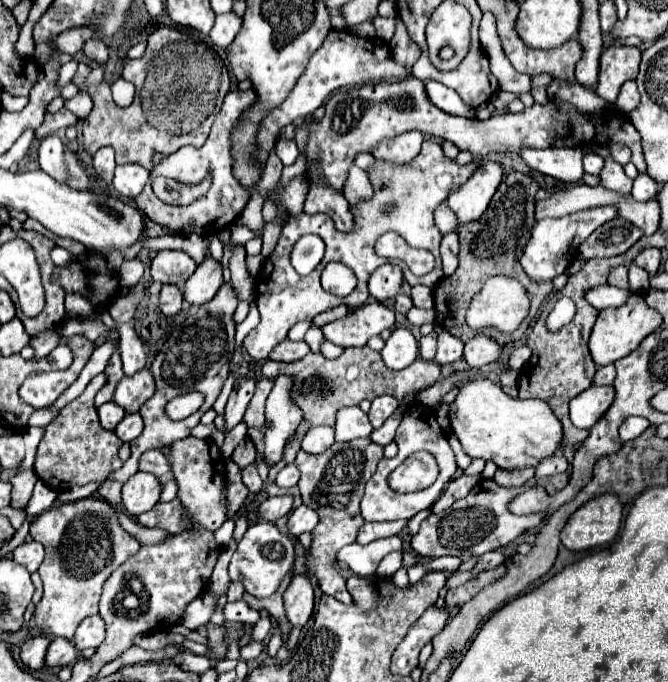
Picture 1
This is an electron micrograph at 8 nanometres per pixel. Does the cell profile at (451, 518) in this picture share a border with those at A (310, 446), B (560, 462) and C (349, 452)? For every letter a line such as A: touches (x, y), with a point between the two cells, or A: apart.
A: apart
B: touches (550, 476)
C: apart

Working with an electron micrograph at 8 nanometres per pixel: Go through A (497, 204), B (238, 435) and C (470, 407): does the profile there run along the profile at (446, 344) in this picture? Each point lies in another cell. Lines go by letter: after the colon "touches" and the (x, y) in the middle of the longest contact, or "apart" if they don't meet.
A: touches (450, 332)
B: apart
C: apart

